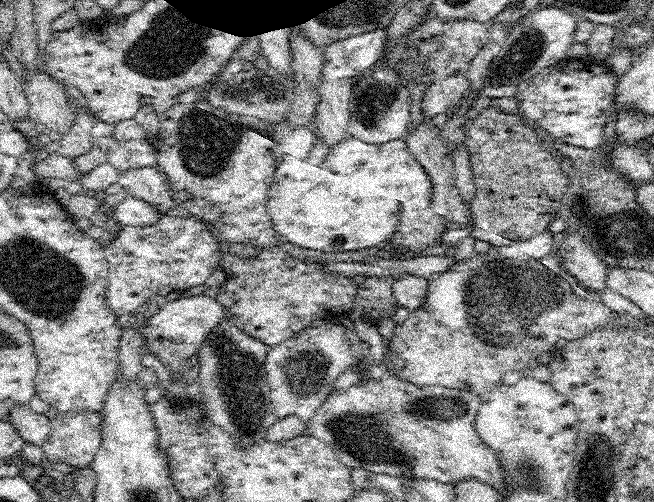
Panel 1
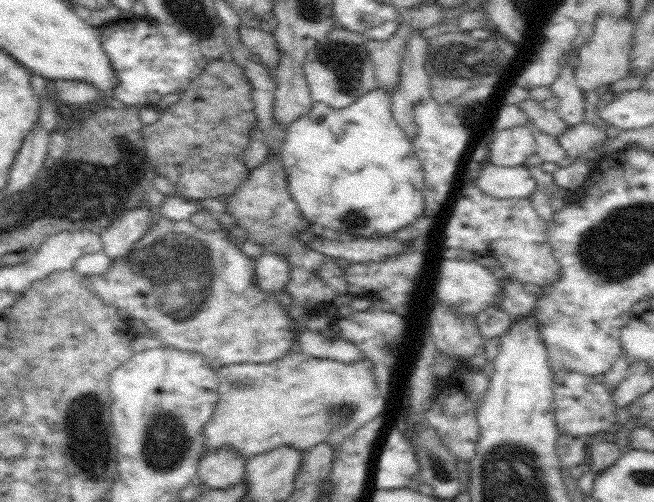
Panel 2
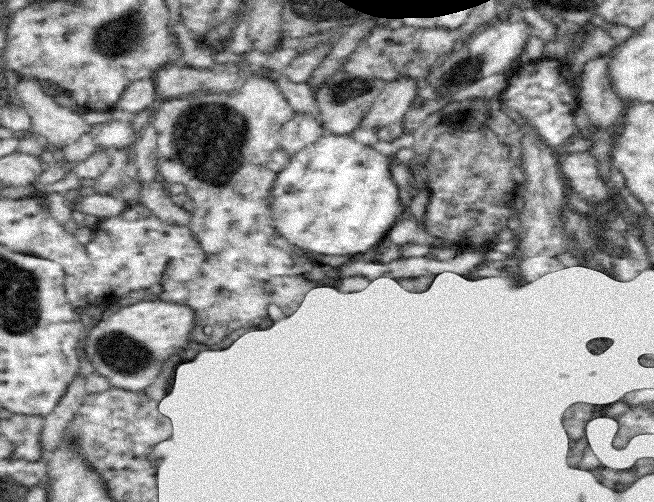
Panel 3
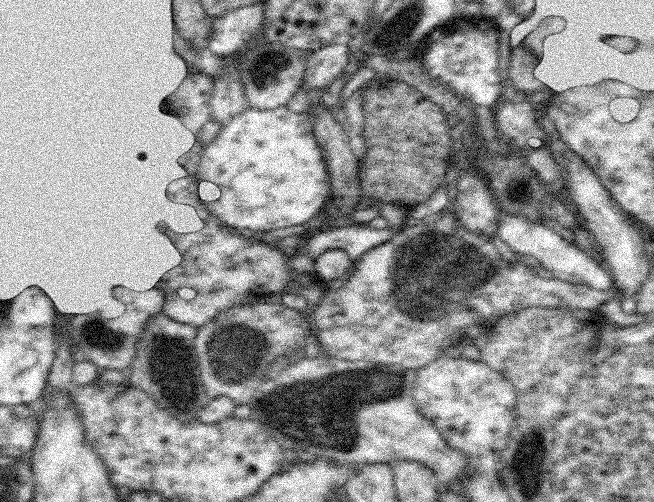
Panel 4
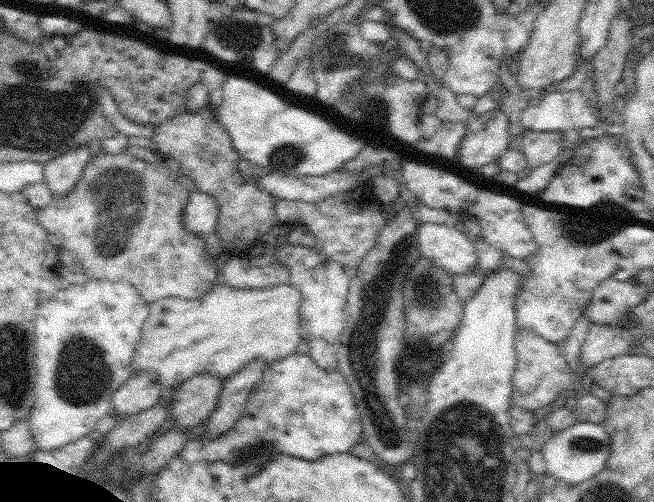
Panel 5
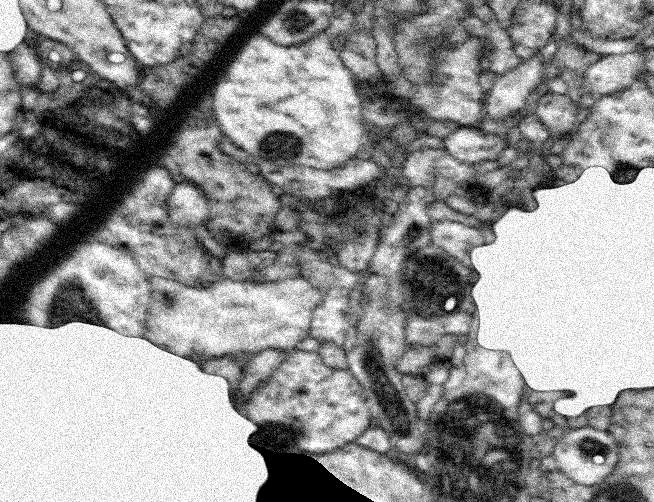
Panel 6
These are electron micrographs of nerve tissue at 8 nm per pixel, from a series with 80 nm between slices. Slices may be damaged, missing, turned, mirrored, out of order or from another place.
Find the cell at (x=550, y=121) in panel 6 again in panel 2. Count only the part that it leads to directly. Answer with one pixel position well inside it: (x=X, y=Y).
(x=579, y=139)

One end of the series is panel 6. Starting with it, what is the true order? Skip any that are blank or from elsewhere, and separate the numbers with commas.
6, 5, 2, 1, 4, 3

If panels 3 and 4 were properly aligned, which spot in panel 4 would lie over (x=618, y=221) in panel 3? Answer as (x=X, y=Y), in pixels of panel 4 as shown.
(x=552, y=175)

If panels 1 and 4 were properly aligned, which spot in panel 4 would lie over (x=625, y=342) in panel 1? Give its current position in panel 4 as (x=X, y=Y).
(x=556, y=311)

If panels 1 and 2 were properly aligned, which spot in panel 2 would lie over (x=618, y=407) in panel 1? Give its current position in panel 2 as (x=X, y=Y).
(x=65, y=378)

